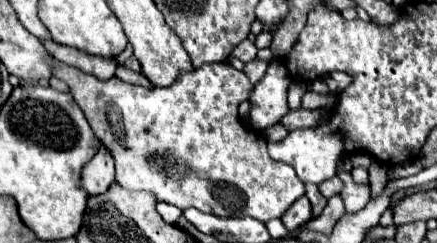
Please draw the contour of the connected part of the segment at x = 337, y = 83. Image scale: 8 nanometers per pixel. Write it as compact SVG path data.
M336 71L336 73L330 73L328 77L324 77L324 81L326 81L326 85L330 87L330 91L336 95L336 93L342 93L342 91L350 85L352 77L350 77L348 73L340 73L340 71Z

